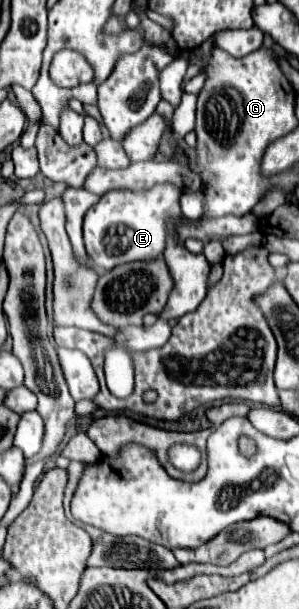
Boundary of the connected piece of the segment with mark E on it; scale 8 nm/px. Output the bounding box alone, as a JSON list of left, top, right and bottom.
[83,185,183,271]

